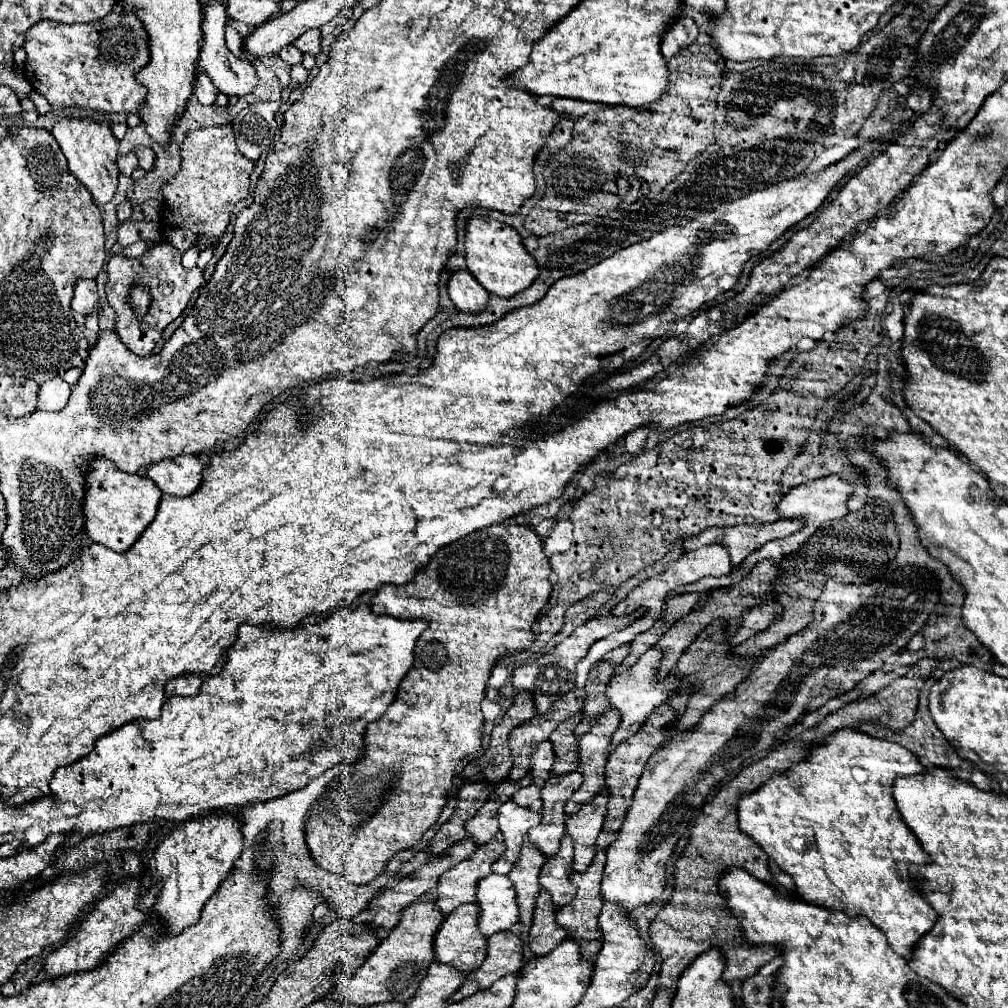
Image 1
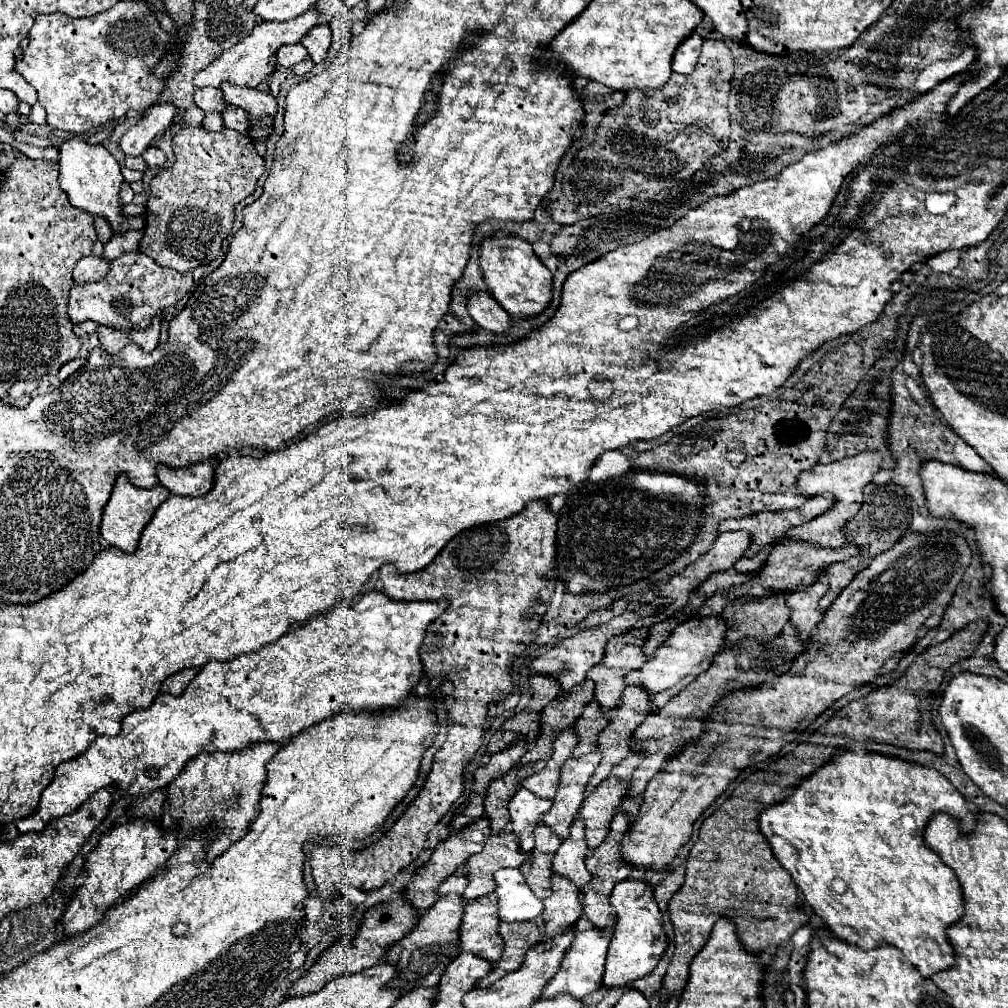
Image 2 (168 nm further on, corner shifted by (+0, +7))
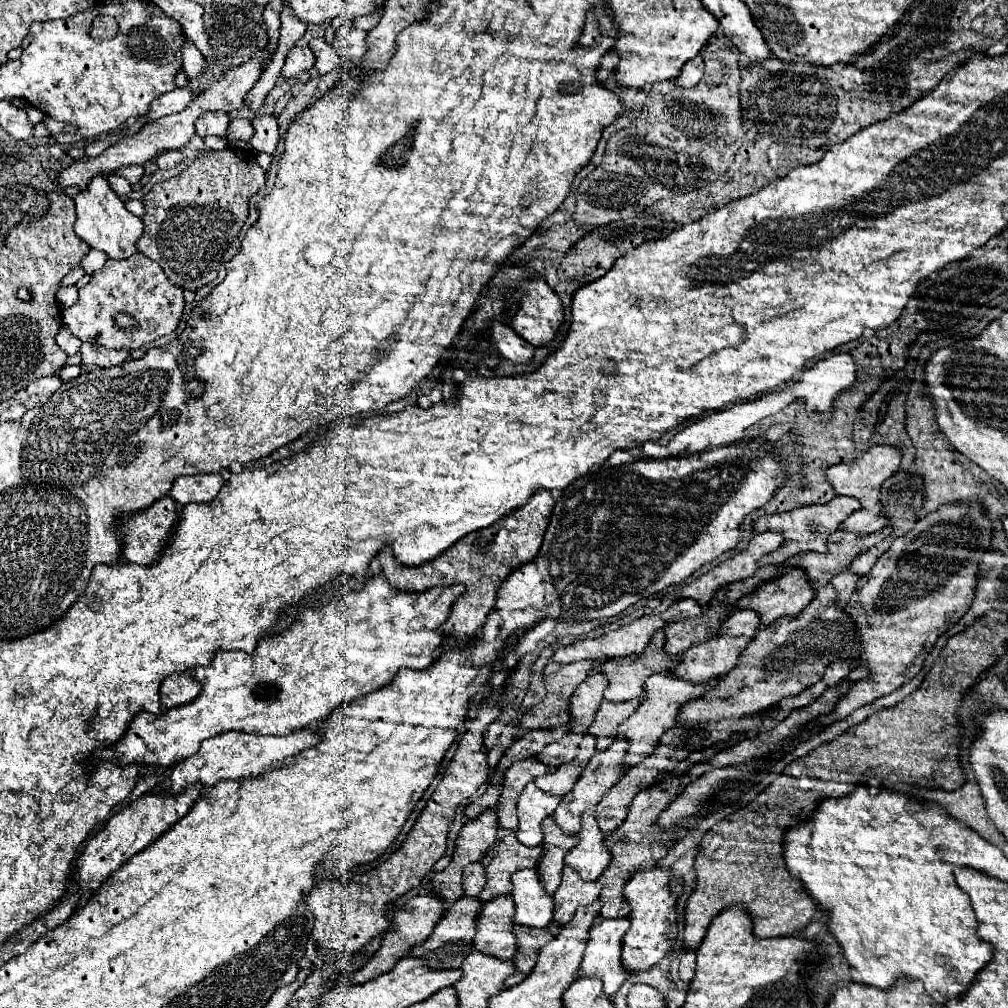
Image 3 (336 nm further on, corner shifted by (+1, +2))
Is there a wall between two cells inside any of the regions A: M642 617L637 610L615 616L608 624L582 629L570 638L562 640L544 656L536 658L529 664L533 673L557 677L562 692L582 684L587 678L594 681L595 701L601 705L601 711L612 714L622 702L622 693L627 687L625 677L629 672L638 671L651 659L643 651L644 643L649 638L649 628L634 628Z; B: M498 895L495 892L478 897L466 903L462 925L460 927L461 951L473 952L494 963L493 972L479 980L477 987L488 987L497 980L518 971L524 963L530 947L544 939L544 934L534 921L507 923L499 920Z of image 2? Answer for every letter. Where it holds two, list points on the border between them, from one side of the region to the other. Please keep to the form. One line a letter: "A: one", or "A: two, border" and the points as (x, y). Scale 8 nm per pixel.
A: two, border (633, 628), (614, 636), (607, 643), (601, 662), (588, 671), (587, 677)
B: two, border (501, 922), (498, 931), (503, 940), (504, 947), (500, 958), (494, 963)

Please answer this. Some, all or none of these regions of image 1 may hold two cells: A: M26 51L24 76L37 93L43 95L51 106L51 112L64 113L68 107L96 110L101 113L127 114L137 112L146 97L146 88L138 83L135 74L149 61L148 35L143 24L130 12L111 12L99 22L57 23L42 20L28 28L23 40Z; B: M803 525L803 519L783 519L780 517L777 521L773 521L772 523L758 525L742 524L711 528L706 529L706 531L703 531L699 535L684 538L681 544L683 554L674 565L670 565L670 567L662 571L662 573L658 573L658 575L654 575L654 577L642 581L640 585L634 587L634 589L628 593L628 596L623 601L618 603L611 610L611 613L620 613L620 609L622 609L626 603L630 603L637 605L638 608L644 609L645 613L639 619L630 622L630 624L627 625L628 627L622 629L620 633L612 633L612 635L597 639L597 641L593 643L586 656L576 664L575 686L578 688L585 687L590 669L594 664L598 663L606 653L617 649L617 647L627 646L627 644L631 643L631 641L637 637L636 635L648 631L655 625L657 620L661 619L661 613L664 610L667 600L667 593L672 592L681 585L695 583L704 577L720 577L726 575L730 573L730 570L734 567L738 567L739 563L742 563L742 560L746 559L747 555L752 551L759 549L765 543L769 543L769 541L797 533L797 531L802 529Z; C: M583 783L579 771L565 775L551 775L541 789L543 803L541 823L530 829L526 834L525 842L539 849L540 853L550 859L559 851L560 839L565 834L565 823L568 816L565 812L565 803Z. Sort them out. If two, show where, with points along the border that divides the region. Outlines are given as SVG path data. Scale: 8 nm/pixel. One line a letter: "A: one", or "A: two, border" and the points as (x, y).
A: one
B: two, border (683, 552), (717, 543), (725, 550), (733, 567)
C: one

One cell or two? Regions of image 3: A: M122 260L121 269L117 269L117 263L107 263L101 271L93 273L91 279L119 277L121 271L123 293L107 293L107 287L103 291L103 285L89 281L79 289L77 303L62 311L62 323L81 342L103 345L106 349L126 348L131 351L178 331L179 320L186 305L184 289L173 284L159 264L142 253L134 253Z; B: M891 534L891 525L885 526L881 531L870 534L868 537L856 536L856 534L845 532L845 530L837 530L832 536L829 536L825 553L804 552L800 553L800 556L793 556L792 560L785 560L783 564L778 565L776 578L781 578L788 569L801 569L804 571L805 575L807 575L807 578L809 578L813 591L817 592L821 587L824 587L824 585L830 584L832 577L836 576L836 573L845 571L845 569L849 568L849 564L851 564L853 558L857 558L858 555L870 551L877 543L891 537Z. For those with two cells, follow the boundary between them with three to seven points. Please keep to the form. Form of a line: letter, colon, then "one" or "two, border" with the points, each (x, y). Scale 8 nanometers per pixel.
A: one
B: one

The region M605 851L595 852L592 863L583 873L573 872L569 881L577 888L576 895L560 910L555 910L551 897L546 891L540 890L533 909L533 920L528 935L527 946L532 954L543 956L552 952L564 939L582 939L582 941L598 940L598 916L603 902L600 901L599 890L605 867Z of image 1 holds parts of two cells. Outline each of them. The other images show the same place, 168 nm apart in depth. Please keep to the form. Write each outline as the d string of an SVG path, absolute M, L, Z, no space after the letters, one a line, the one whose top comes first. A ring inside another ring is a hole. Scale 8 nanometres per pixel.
M605 851L595 852L586 871L570 875L570 883L577 888L576 895L555 915L556 923L566 931L567 938L590 941L600 937L597 922L603 902L599 890L605 861Z
M540 890L533 909L533 920L527 939L527 946L532 954L546 955L567 938L566 931L556 923L555 915L556 910L550 895Z

